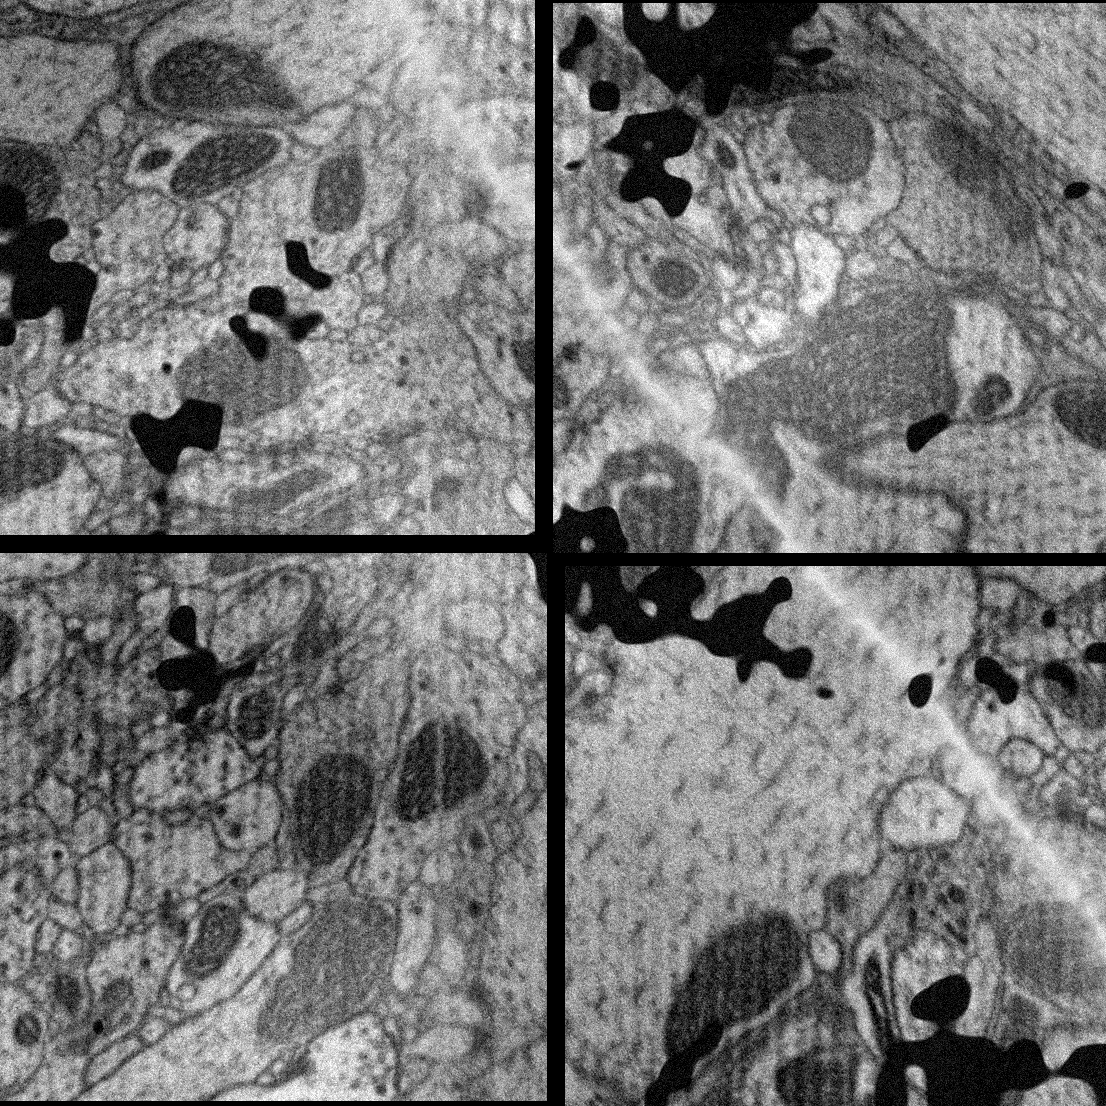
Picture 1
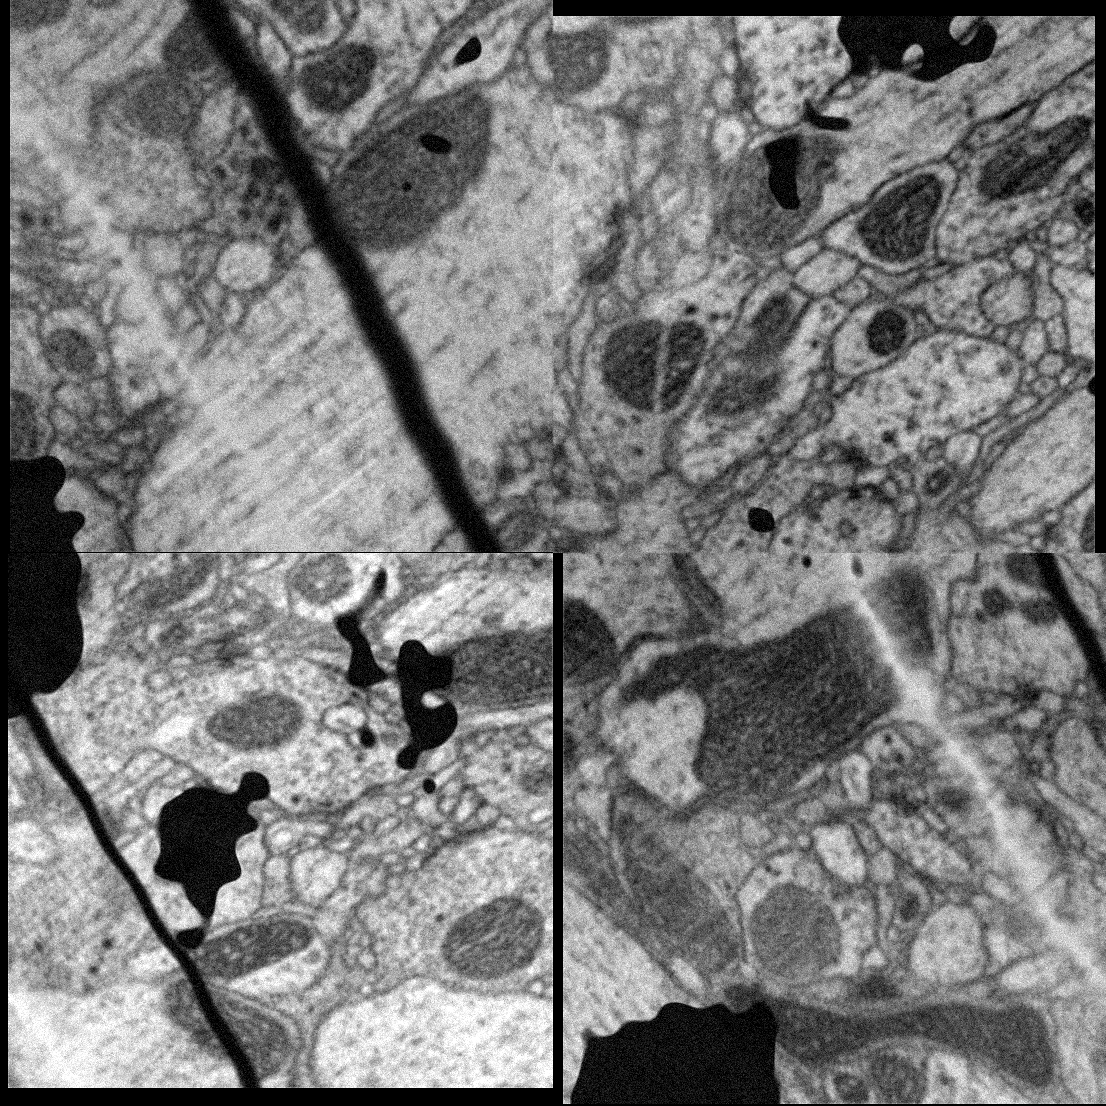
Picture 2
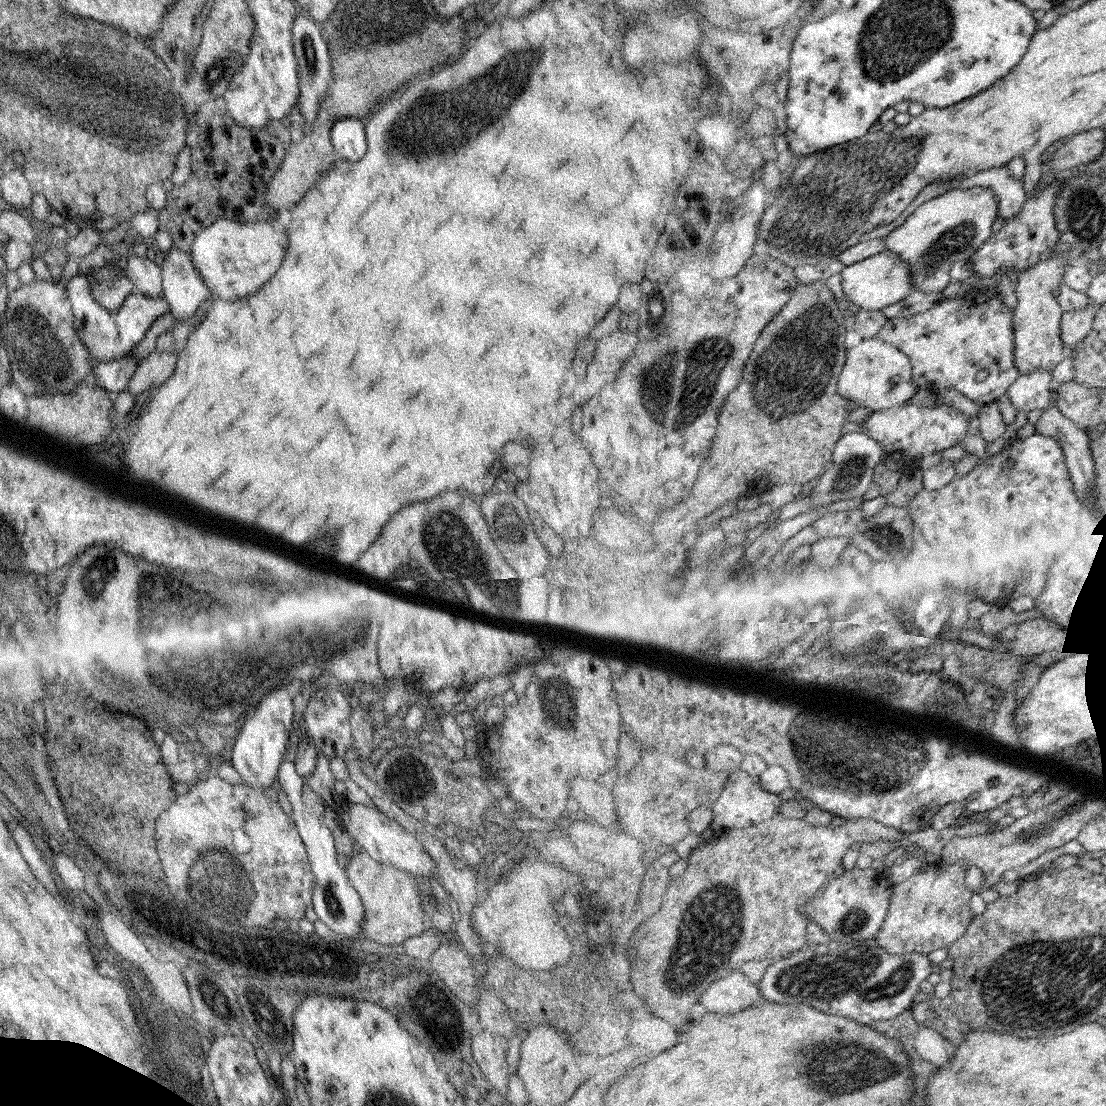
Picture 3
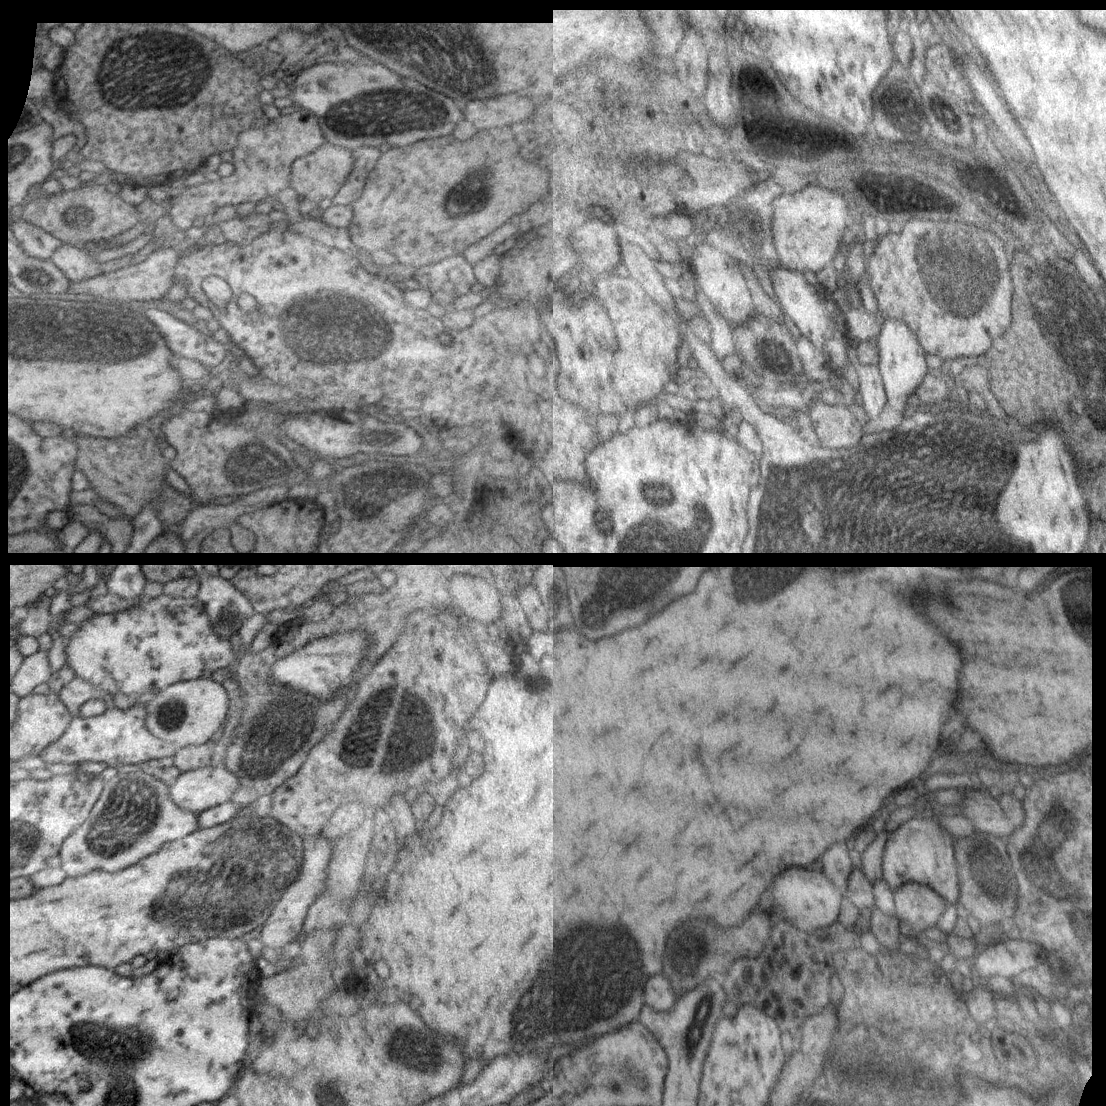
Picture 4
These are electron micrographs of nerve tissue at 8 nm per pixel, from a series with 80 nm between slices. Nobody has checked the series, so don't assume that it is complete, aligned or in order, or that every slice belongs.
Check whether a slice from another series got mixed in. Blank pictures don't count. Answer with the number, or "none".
none

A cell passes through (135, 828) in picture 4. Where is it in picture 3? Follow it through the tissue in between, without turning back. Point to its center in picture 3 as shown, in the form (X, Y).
(944, 229)

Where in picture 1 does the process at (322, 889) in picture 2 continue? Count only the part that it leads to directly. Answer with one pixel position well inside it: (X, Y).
(197, 239)

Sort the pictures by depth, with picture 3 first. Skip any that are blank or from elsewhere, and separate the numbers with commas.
3, 1, 4, 2

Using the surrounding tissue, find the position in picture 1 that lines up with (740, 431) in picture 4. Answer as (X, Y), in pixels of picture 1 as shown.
(678, 362)

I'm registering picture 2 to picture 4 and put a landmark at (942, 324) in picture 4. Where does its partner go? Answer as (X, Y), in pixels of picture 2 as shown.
(799, 872)

